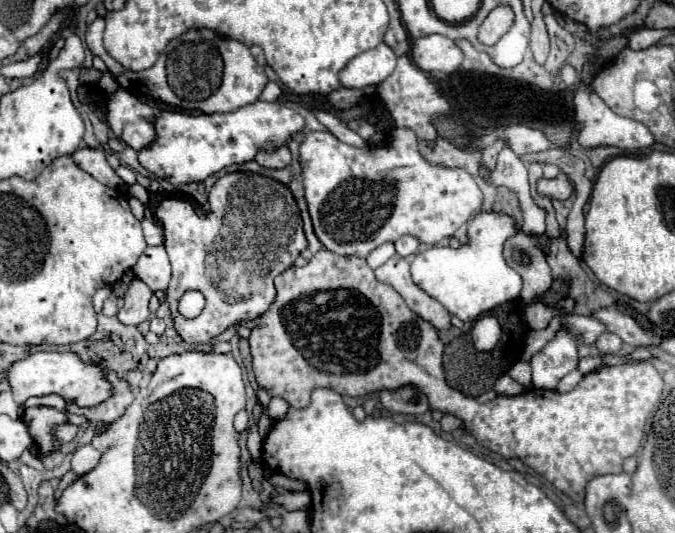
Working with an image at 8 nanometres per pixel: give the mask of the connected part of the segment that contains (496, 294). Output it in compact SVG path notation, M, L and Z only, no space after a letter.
M481 212L469 222L469 242L465 246L459 250L449 246L431 246L419 252L411 262L411 278L423 292L439 300L449 314L463 322L475 322L481 314L515 300L521 292L521 276L509 268L503 258L503 244L513 234L515 226L507 214Z

